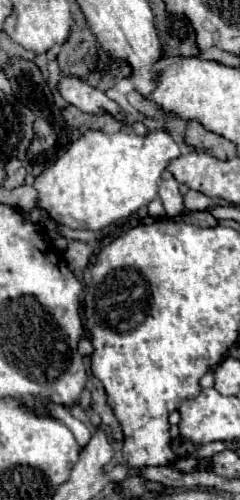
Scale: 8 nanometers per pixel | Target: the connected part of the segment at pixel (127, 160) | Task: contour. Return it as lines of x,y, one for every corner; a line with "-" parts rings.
102,130
84,132
40,178
36,178
34,188
38,190
40,208
54,218
58,224
74,230
102,230
116,220
132,216
136,210
148,206
158,194
158,182
162,172
168,168
170,160
182,154
180,146
164,130
152,130
138,136
128,130
114,134
104,134

